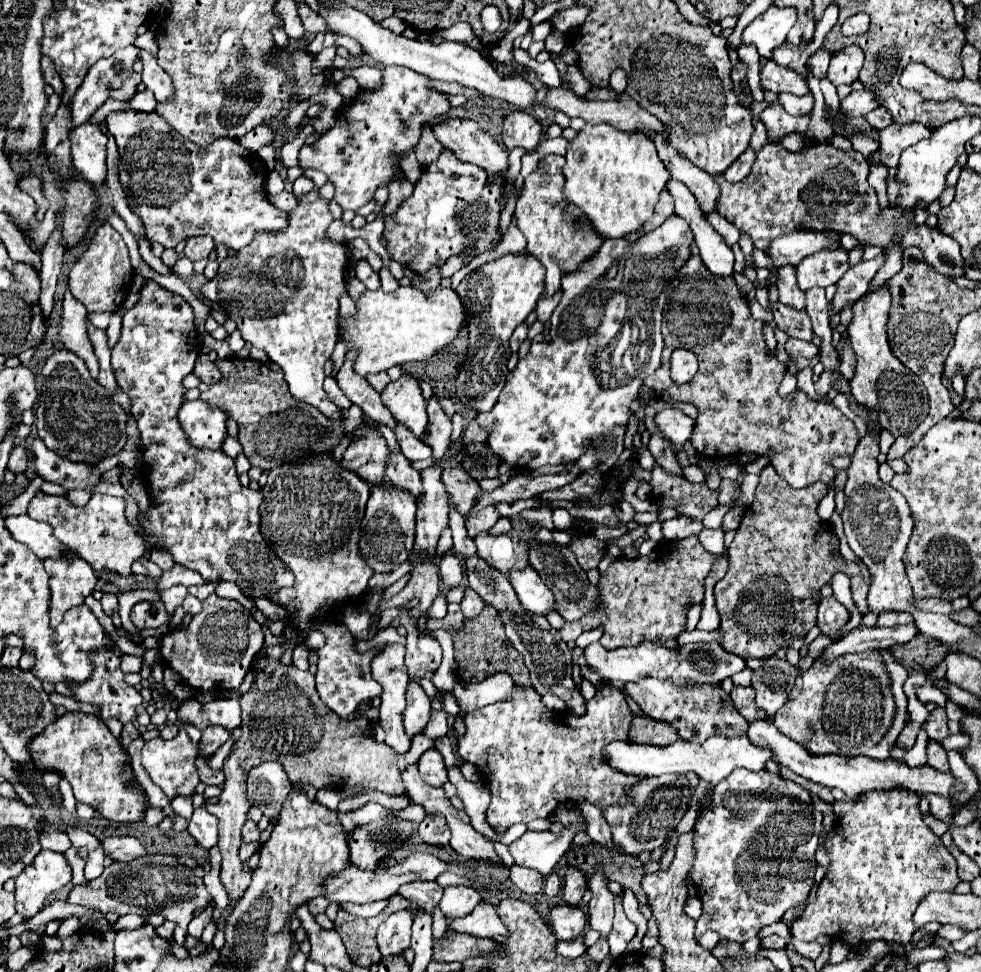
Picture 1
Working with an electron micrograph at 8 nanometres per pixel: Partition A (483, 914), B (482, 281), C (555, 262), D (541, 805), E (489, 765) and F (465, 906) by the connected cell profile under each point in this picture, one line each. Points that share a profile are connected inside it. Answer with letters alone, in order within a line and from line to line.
A
B
C
D E
F

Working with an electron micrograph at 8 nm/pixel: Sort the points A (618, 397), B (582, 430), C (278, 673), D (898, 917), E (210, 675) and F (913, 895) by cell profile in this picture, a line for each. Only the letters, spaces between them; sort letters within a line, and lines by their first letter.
A B
C
D F
E

